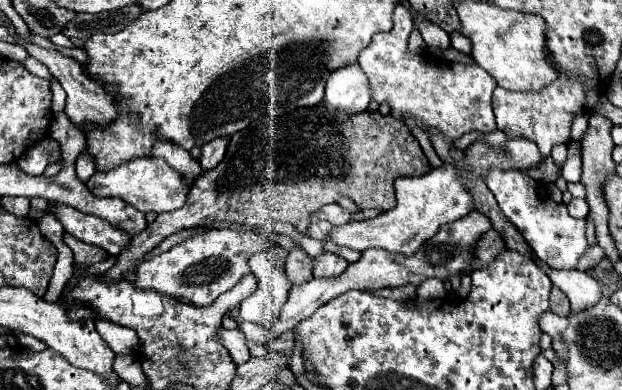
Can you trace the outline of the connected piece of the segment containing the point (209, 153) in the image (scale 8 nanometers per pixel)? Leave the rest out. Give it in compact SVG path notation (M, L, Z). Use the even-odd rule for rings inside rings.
M217 138L209 144L205 144L205 148L201 150L201 168L203 170L209 170L209 168L215 168L223 156L225 156L225 150L227 150L227 144L229 144L229 138Z

